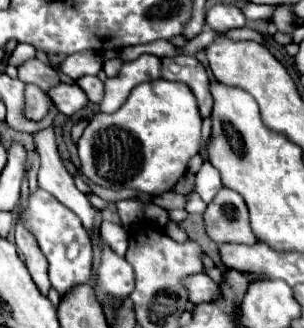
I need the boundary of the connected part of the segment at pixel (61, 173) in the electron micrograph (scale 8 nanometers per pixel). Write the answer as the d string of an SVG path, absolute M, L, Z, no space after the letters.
M44 127L32 133L32 139L36 143L36 149L40 153L40 169L38 169L38 185L52 193L56 199L66 203L84 223L88 233L92 235L94 229L94 205L86 199L84 193L80 193L74 185L72 175L66 171L58 147L56 147L56 135L52 127Z

